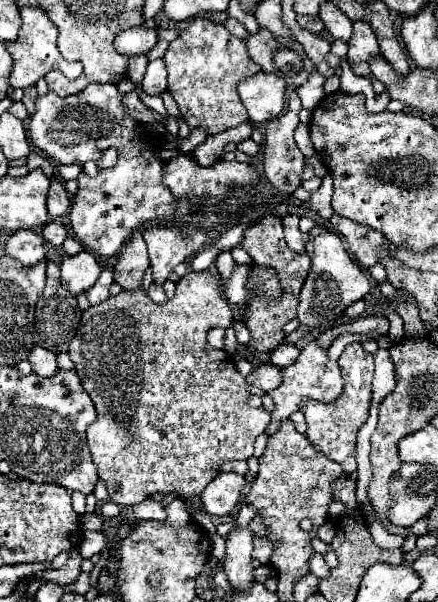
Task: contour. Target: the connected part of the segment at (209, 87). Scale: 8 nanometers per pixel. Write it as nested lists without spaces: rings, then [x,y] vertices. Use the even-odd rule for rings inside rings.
[[[196,17],[170,43],[164,55],[164,63],[168,69],[168,93],[174,97],[178,109],[190,125],[188,139],[182,139],[178,143],[178,149],[182,153],[192,153],[200,143],[206,141],[208,133],[222,133],[248,121],[248,113],[238,97],[236,87],[242,79],[256,75],[260,67],[250,61],[246,43],[230,35],[224,25]]]

